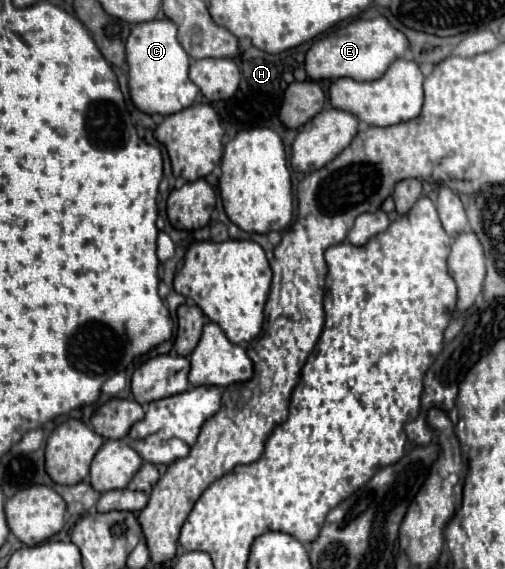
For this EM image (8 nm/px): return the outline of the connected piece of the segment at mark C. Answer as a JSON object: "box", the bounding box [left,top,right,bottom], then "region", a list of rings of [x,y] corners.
{"box":[127,20,199,114],"region":[[[163,20],[137,24],[127,38],[129,94],[133,104],[147,114],[175,114],[195,102],[199,88],[189,80],[189,56],[177,42],[177,26]]]}

